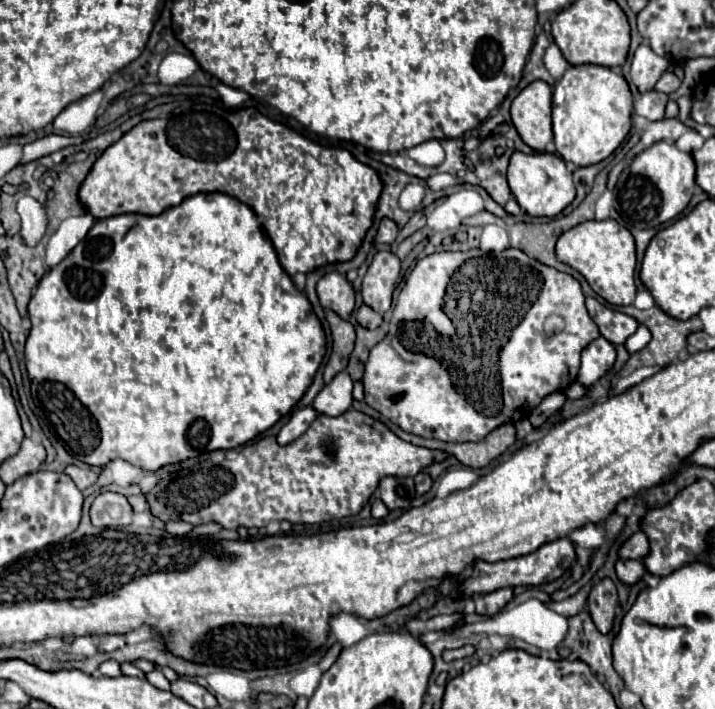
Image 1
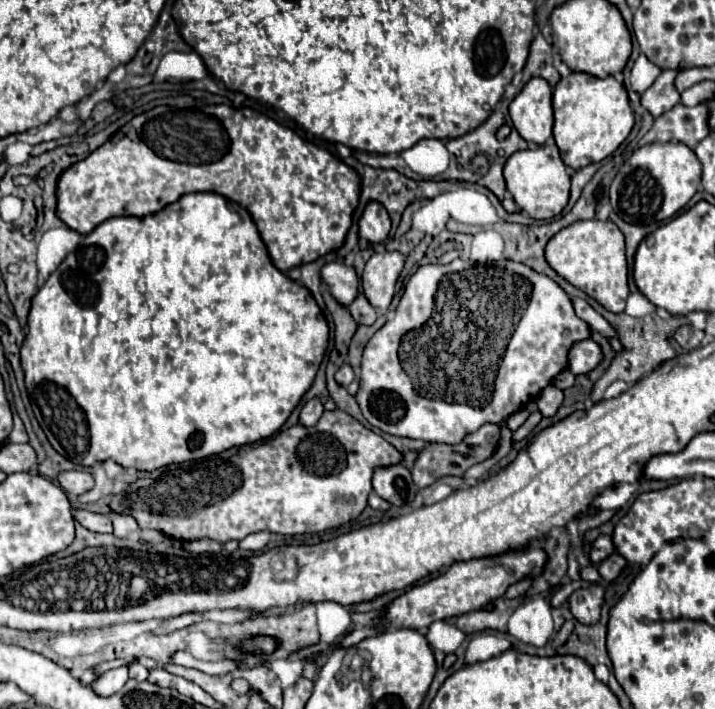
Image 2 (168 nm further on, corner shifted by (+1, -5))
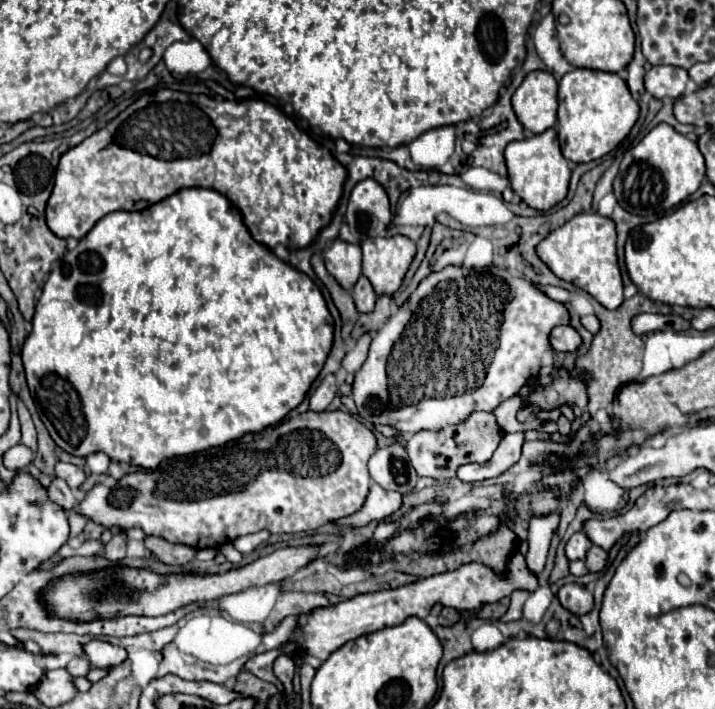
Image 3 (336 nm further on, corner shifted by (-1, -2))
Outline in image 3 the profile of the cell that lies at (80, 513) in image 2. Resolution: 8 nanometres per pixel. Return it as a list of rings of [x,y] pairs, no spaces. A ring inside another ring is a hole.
[[[54,478],[52,482],[50,482],[50,486],[46,488],[46,492],[48,492],[48,498],[52,500],[52,502],[56,502],[58,506],[62,506],[64,510],[72,510],[72,506],[76,504],[76,496],[74,496],[74,492],[68,488],[68,484],[64,482],[64,480],[60,480],[60,478]]]

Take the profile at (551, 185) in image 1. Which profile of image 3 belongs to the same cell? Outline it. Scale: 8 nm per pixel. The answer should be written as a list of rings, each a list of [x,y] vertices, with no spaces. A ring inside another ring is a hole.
[[[548,128],[546,132],[536,134],[532,138],[510,142],[506,146],[504,156],[506,156],[510,186],[528,206],[536,210],[550,210],[560,200],[564,200],[568,192],[570,166],[568,166],[568,160],[560,152],[558,134],[554,128]]]

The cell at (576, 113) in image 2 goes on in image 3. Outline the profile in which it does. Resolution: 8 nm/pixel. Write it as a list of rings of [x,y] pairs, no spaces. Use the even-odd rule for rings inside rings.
[[[574,68],[566,76],[562,76],[558,104],[560,108],[556,132],[562,146],[562,154],[576,164],[602,158],[612,148],[616,148],[632,130],[640,110],[626,82],[618,74],[590,68]]]

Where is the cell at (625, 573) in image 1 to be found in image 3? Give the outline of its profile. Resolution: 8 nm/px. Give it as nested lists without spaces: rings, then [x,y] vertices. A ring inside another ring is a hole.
[[[590,546],[586,552],[586,558],[584,558],[584,564],[586,564],[588,572],[598,572],[604,568],[606,558],[608,558],[608,554],[600,546]]]

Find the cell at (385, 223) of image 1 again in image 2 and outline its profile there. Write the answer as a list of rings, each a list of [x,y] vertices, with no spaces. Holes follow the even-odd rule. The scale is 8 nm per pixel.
[[[368,203],[362,219],[360,219],[360,237],[378,245],[390,233],[390,217],[380,203]]]

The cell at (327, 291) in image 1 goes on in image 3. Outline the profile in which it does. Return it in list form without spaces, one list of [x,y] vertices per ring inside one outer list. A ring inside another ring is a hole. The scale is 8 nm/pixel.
[[[336,238],[324,250],[324,262],[326,262],[328,272],[340,282],[340,286],[350,288],[356,284],[362,272],[360,270],[360,262],[362,262],[360,244],[350,244]]]

